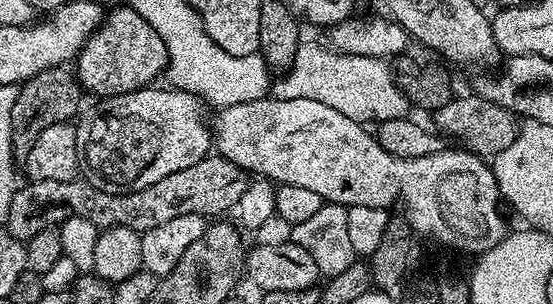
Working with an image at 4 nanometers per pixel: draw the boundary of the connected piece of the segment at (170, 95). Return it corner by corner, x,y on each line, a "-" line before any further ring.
169,86
157,87
98,99
97,105
85,117
80,117
79,172
91,186
108,192
143,190
159,182
159,178
167,178
175,170
187,170
187,166
195,166
195,162
210,155
211,128
207,116
205,120
201,97

